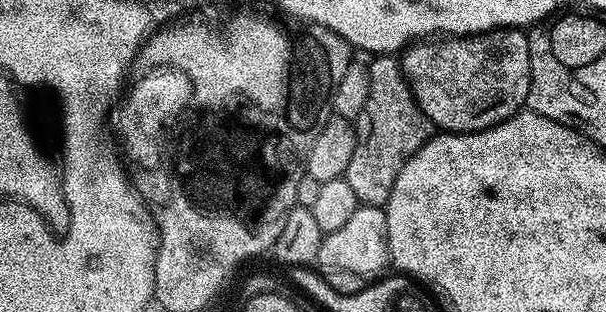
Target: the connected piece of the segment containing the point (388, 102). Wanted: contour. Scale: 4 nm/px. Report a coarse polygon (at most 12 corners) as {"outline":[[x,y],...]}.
{"outline":[[392,54],[367,63],[343,177],[384,208],[435,128]]}

